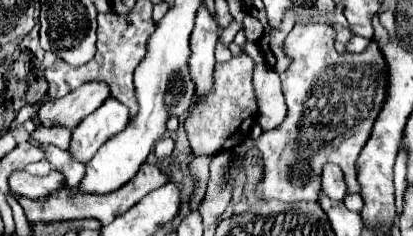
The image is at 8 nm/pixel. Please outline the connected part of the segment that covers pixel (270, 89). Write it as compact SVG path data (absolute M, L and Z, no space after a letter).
M256 64L254 68L254 90L260 106L262 130L276 128L286 116L286 104L280 90L280 78L268 64Z

